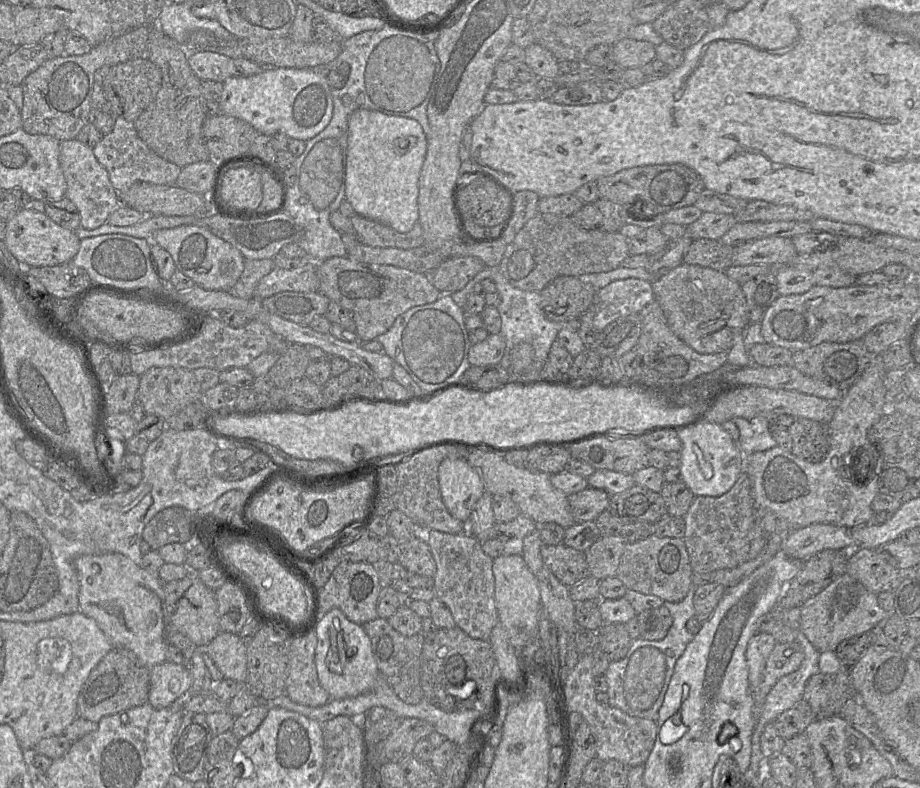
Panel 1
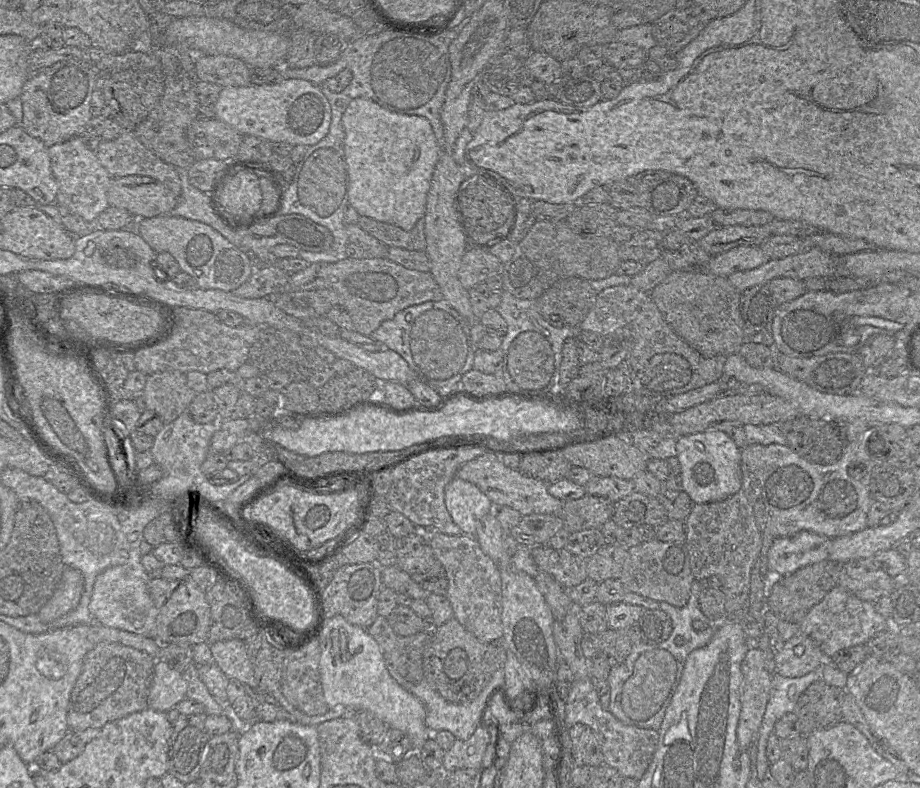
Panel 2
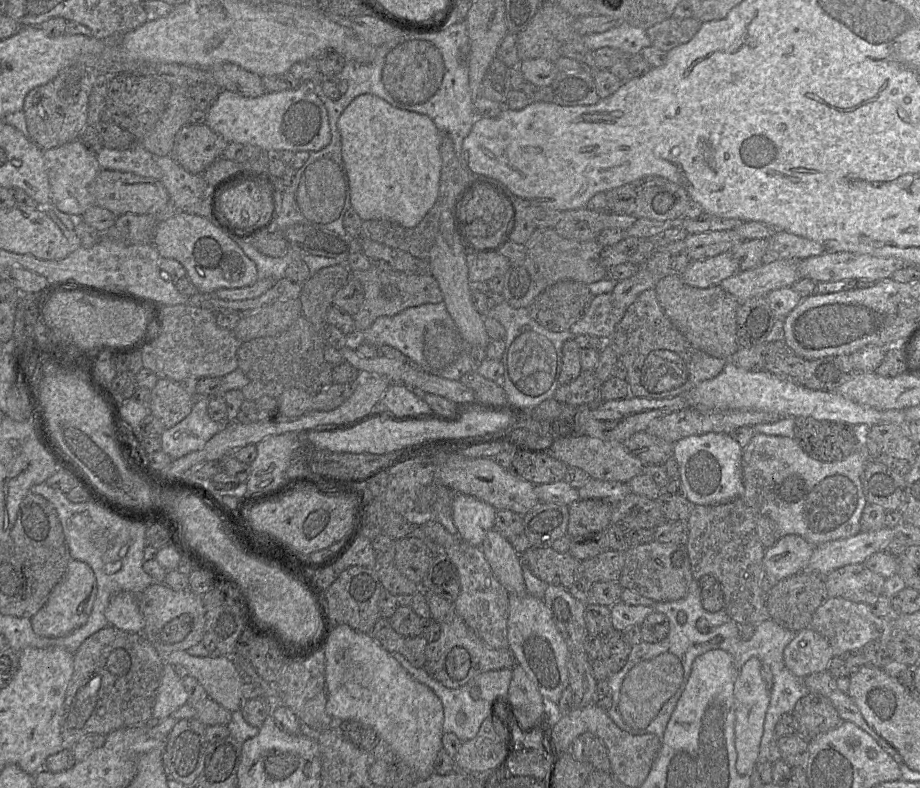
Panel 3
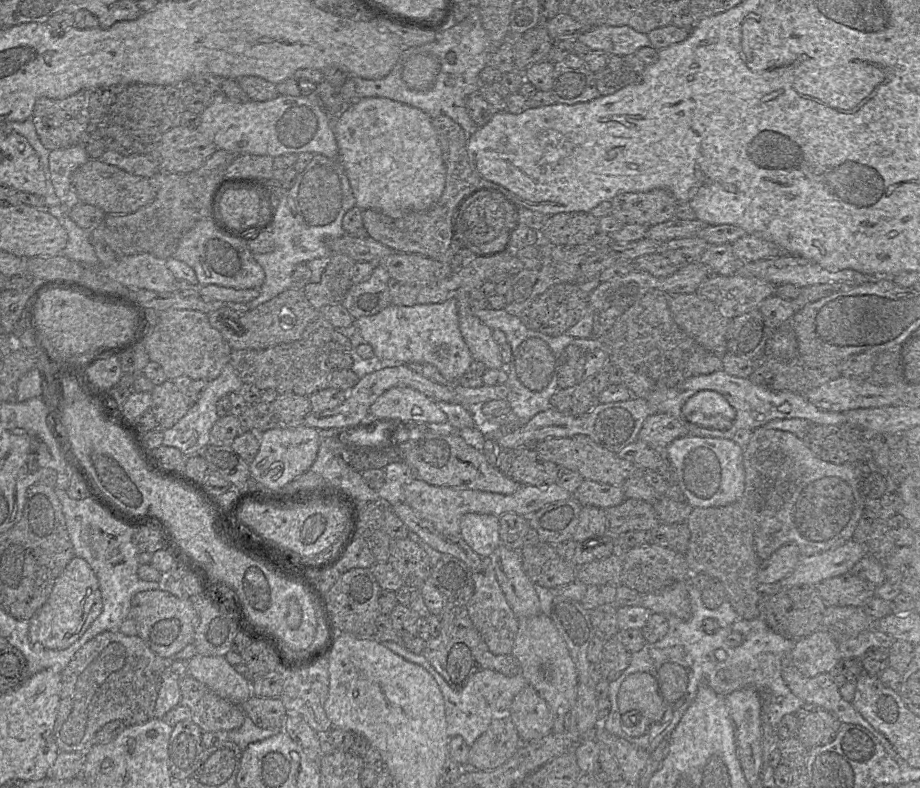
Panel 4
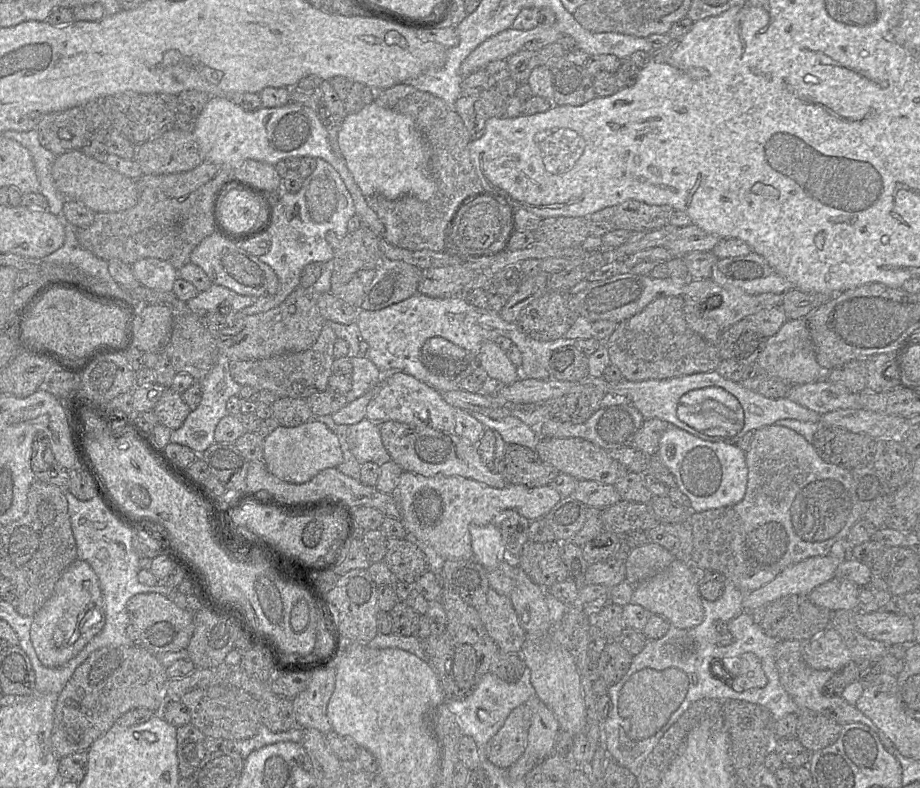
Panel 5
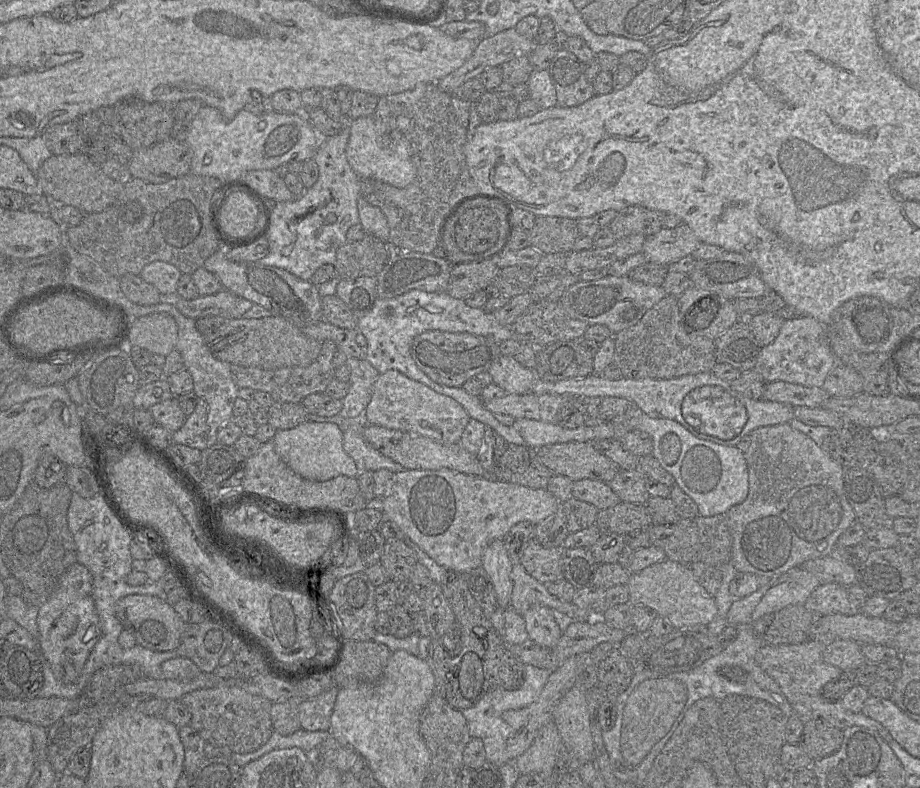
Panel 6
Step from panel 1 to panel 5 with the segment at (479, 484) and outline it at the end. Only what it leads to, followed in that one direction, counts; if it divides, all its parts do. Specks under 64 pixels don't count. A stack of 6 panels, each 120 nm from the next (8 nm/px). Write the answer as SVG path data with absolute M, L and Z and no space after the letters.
M471 524L469 533L473 559L486 570L494 570L508 558L498 526Z

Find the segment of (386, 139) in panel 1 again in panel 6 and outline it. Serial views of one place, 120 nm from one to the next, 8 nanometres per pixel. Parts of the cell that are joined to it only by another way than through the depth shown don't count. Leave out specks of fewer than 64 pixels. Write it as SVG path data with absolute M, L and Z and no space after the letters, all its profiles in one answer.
M373 116L360 117L349 123L350 136L346 147L346 157L359 179L373 179L404 188L416 177L415 158L411 155L411 145L401 133L381 133Z

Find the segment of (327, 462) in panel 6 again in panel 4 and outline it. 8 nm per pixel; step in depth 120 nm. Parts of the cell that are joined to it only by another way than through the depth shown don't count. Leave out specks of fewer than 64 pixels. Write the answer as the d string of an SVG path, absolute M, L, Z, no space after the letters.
M280 425L259 434L259 450L249 464L252 484L280 490L306 471L316 460L321 443L321 433L316 428L300 425L287 427Z

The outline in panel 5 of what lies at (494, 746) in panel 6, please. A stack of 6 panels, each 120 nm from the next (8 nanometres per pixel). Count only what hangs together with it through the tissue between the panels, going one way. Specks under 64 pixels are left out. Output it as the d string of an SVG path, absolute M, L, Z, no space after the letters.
M525 667L521 678L514 683L505 682L495 674L487 673L482 676L476 690L468 698L446 701L450 711L456 717L462 734L473 738L482 757L487 742L499 731L510 712L535 695L530 677L530 670L527 667Z

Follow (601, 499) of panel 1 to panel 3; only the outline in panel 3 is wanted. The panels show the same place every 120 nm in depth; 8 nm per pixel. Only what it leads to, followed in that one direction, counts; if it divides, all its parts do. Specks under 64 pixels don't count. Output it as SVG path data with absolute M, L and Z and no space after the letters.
M582 500L569 505L567 535L571 538L605 532L611 525L611 504L600 500Z

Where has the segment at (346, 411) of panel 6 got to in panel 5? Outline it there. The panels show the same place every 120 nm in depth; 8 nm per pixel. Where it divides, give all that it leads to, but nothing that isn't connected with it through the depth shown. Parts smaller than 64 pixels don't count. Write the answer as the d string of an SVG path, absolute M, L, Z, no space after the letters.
M366 356L350 358L352 387L345 395L346 404L377 388L382 382L382 371Z

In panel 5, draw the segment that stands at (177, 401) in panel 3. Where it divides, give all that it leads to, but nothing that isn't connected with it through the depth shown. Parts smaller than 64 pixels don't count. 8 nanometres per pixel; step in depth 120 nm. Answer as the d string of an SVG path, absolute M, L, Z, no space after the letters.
M166 388L156 403L153 412L159 423L172 431L180 428L191 409L182 398L182 394L172 388Z

